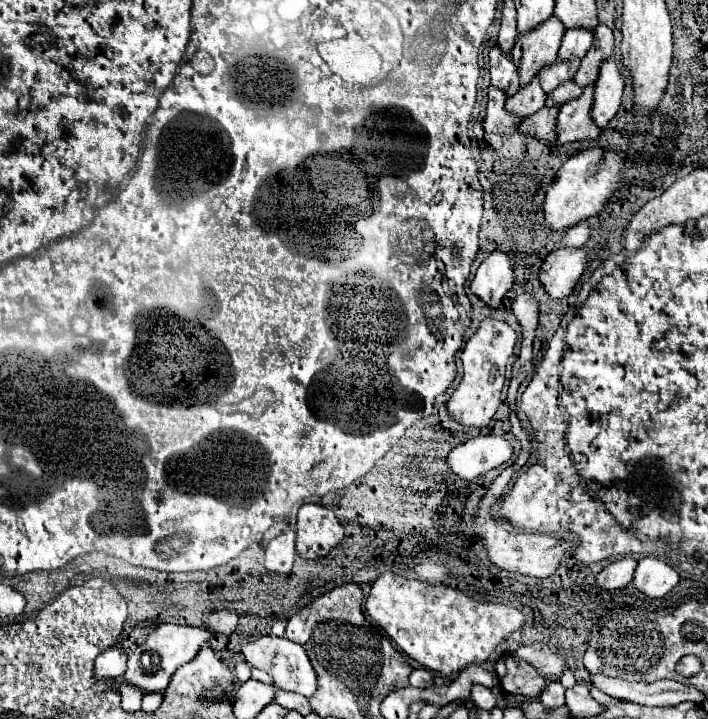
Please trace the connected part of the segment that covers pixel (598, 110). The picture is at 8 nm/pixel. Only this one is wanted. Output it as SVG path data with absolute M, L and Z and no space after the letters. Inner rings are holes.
M608 57L600 65L600 75L594 83L594 105L592 117L598 127L606 127L608 121L616 115L620 99L624 93L624 71L622 63L616 57Z

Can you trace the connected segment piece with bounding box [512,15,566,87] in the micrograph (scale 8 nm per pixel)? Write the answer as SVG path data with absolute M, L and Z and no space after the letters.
M558 17L546 19L542 25L520 35L512 49L512 61L518 65L522 87L532 81L532 77L550 61L556 61L558 47L566 27Z

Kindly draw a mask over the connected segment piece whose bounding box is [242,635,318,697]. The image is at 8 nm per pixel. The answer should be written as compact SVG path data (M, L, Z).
M260 637L258 641L254 643L246 643L242 647L242 655L244 659L256 667L256 669L262 669L266 673L270 673L278 685L278 689L284 689L284 691L294 691L294 693L300 693L304 697L312 697L314 691L318 689L318 679L316 679L316 671L306 655L306 651L302 649L302 645L298 643L292 643L288 641L286 637Z

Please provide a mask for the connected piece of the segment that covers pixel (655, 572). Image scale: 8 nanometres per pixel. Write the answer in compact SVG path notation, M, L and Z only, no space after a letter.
M644 557L638 561L634 573L634 585L642 593L670 593L680 581L680 575L656 557Z

